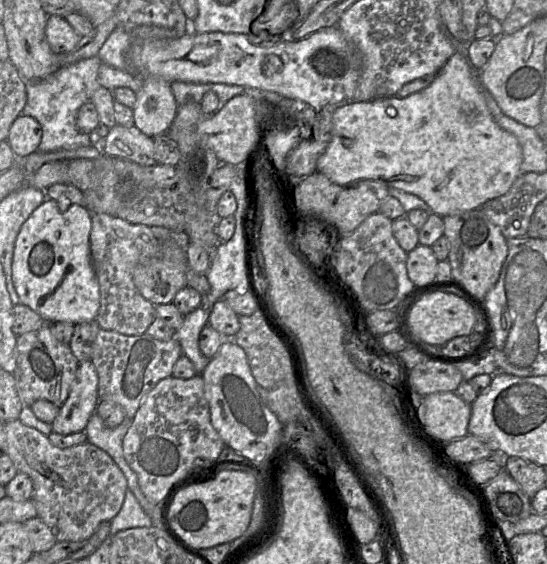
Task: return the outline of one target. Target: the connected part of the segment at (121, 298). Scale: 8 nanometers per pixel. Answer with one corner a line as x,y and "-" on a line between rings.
92,213
90,250
100,289
96,320
100,328
124,335
142,335
156,318
156,306
144,298
133,282
133,270
151,258
161,256
161,244
151,228
113,215

